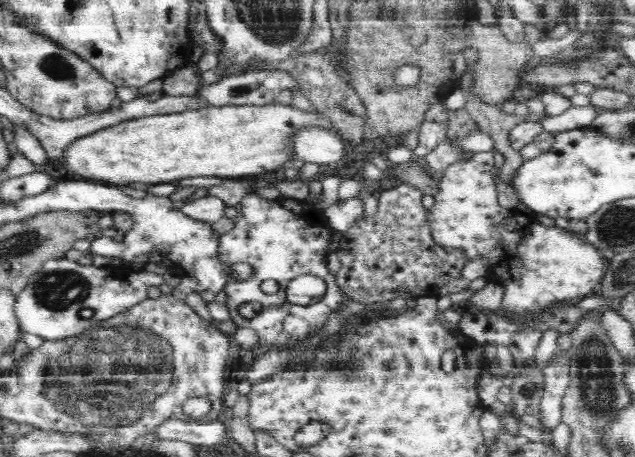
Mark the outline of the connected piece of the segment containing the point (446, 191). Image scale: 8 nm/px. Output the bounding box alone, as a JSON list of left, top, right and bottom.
[429,153,608,314]

